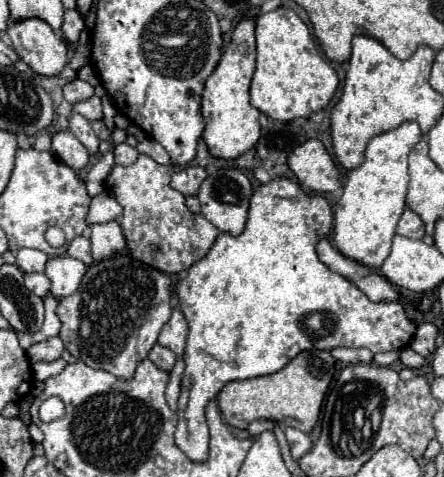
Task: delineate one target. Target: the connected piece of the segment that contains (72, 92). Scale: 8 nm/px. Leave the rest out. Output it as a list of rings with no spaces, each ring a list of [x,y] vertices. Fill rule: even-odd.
[[[74,79],[70,83],[66,83],[64,87],[64,99],[68,103],[78,103],[84,99],[90,99],[94,95],[94,87],[82,79]]]

